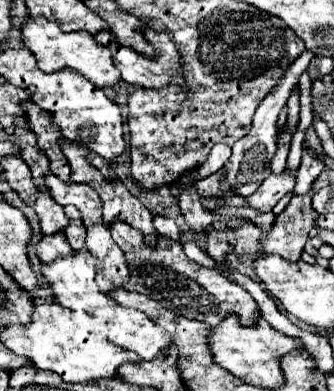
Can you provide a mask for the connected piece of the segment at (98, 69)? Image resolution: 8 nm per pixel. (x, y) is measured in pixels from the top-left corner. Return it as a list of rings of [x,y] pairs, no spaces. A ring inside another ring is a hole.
[[[28,18],[22,24],[22,42],[36,56],[38,68],[42,72],[58,72],[58,70],[70,68],[74,72],[84,74],[98,88],[114,86],[116,82],[120,82],[120,74],[112,64],[110,50],[106,46],[96,44],[92,34],[88,32],[62,32],[56,22],[50,22],[44,18]]]

